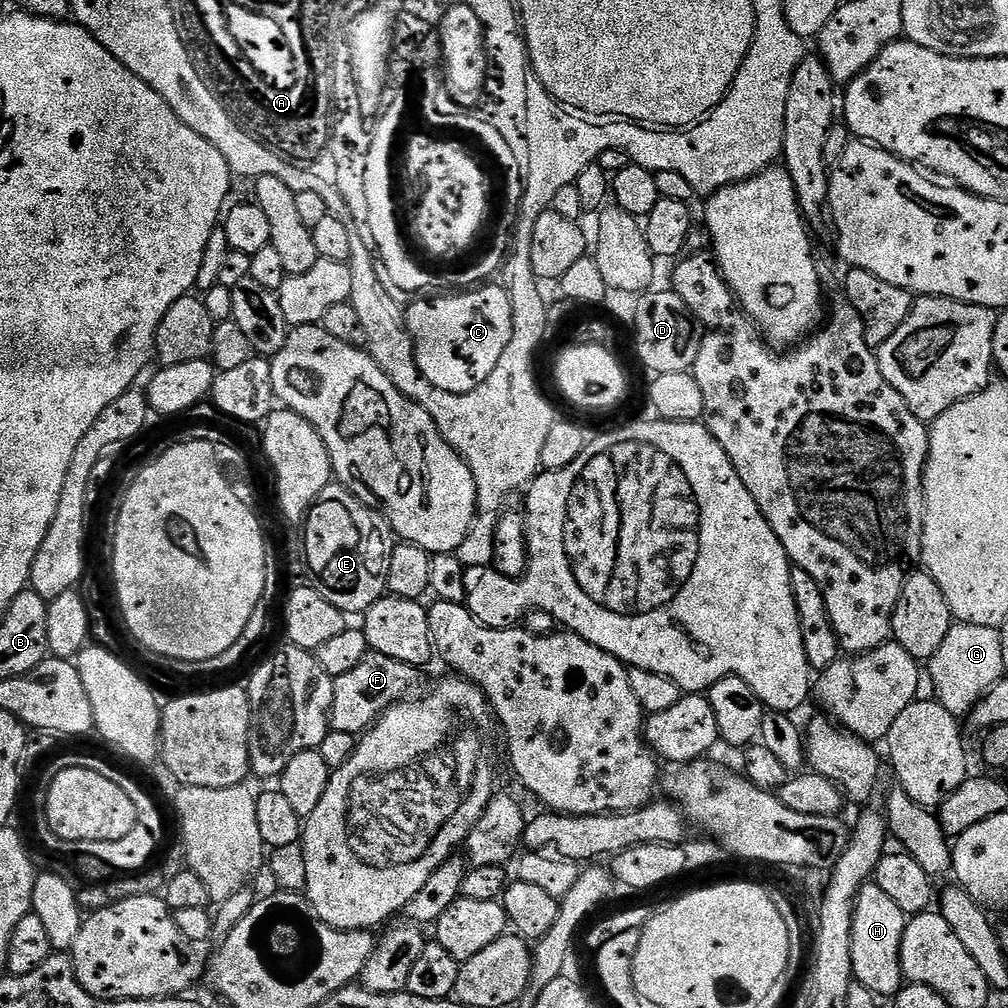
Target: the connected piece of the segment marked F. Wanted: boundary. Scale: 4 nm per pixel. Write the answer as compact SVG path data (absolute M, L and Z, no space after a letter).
M369 651L368 656L362 658L362 662L358 662L358 666L354 666L354 670L350 670L350 674L342 674L334 679L334 702L330 706L328 715L331 731L354 734L357 737L367 732L380 719L381 712L405 699L404 688L410 687L415 682L416 676L417 673L406 662L398 662L398 658L386 658L386 654Z

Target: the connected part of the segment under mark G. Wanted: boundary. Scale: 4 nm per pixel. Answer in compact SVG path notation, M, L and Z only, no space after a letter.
M953 623L942 646L938 646L932 659L927 661L926 669L933 675L935 699L946 710L950 710L952 716L967 717L975 704L996 683L1005 679L1006 665L1002 662L1002 638L999 631L990 626Z

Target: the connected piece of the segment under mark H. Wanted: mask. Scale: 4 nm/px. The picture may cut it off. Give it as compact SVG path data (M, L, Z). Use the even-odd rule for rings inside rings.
M875 882L864 885L856 898L856 913L852 919L852 975L855 983L866 986L878 998L895 997L905 987L904 971L900 965L900 951L906 917L897 904Z

